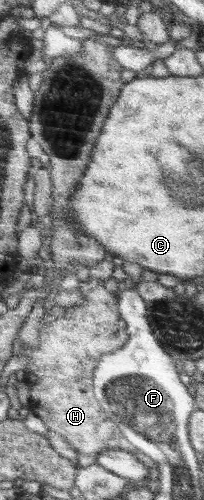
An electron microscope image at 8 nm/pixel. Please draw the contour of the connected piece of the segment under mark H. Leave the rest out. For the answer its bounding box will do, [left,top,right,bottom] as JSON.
[21,277,155,468]

